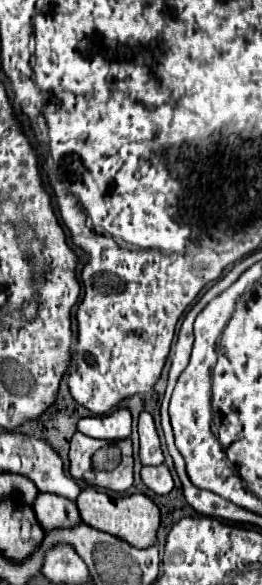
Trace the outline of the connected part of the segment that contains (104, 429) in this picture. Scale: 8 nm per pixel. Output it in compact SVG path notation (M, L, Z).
M118 407L110 415L104 417L84 417L78 421L78 431L94 437L94 439L106 439L116 441L130 435L130 423L132 415L126 407Z

